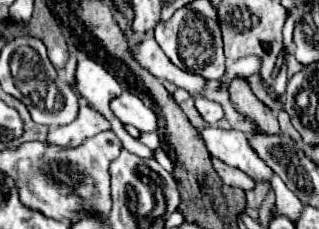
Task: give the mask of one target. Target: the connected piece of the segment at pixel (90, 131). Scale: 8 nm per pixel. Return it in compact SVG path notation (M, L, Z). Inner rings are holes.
M87 106L87 108L79 108L79 116L65 126L57 126L49 130L49 144L59 146L59 148L77 148L79 144L83 144L85 138L97 136L99 132L109 130L109 122L103 118L103 114L99 114L95 108Z

